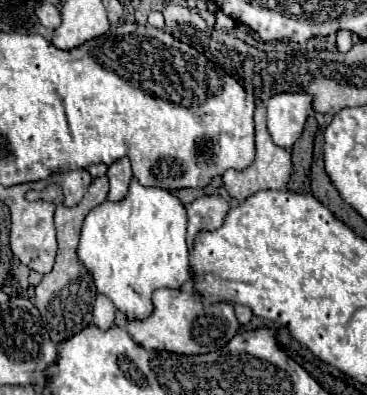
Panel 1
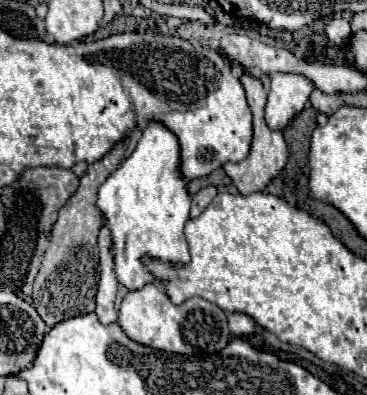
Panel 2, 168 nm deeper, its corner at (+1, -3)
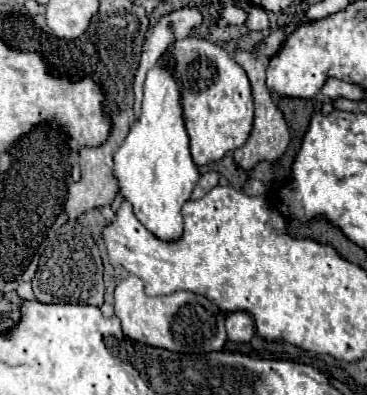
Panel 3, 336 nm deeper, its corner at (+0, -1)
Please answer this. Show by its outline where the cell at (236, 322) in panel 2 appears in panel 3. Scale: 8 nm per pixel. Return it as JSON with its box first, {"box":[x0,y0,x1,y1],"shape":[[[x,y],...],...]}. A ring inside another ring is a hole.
{"box":[225,312,255,342],"shape":[[[231,312],[225,318],[225,326],[227,326],[227,336],[233,342],[249,342],[255,334],[255,326],[253,320],[247,312]]]}

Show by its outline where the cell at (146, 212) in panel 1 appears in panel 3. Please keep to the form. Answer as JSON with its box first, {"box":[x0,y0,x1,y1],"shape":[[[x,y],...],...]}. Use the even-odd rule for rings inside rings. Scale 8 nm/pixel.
{"box":[113,54,199,240],"shape":[[[165,54],[147,72],[141,118],[131,126],[125,142],[115,152],[113,162],[113,176],[119,184],[119,192],[133,206],[137,220],[159,240],[179,240],[183,234],[181,208],[199,180],[199,170],[189,154],[189,136],[183,124],[179,88],[171,76],[171,62]]]}

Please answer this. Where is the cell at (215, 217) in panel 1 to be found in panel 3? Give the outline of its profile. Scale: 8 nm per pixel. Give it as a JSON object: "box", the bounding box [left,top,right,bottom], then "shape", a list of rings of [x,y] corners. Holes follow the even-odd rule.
{"box":[191,172,219,200],"shape":[[[207,172],[207,174],[203,174],[201,180],[197,182],[193,194],[191,194],[191,200],[199,200],[199,198],[203,198],[211,188],[217,186],[217,182],[219,182],[219,174],[217,174],[217,172]]]}

